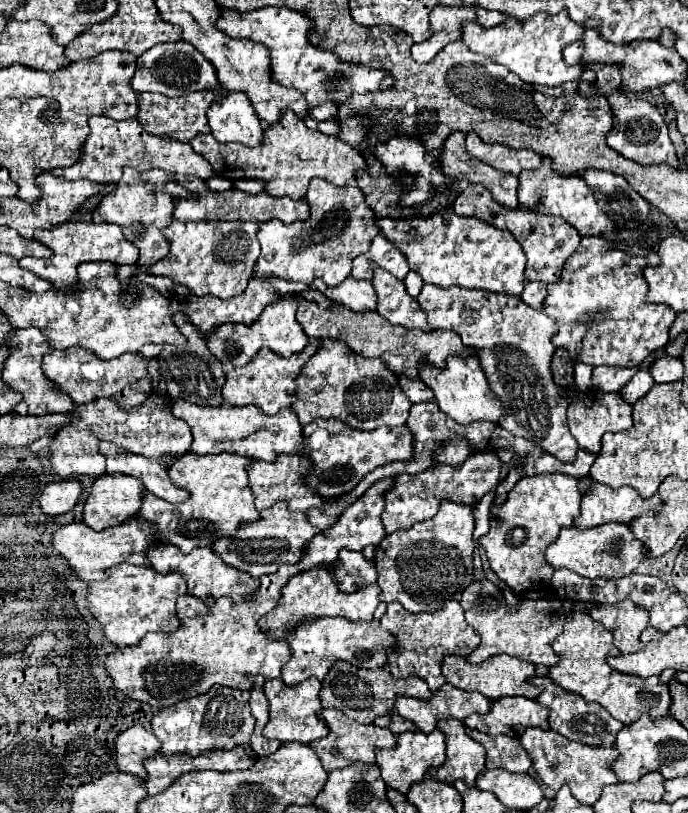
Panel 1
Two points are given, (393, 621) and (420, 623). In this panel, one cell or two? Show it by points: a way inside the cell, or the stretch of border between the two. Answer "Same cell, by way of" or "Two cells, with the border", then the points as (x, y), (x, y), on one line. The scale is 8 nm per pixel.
Same cell, by way of (407, 629)

